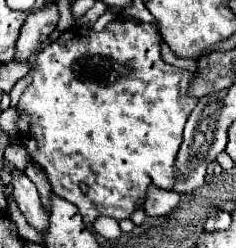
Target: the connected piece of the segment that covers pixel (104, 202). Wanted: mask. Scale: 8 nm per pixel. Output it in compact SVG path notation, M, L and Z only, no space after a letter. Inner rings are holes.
M115 19L101 33L75 25L39 51L33 81L21 95L17 129L31 161L43 167L57 197L79 207L89 229L99 215L117 221L129 219L145 199L149 185L171 189L177 181L175 157L183 141L183 127L197 101L179 101L179 93L187 95L193 73L165 63L161 45L159 29L149 23Z

